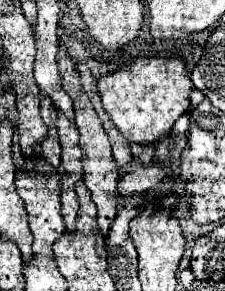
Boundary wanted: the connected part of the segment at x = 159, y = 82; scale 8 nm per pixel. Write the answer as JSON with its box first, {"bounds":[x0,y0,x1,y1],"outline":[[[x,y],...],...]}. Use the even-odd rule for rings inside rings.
{"bounds":[101,57,193,145],"outline":[[[135,57],[129,67],[119,69],[111,75],[101,77],[101,101],[103,109],[107,111],[109,119],[115,123],[119,133],[129,143],[139,145],[151,145],[157,141],[163,141],[171,135],[175,121],[189,111],[189,93],[193,89],[189,71],[181,59],[159,59],[159,57]]]}

